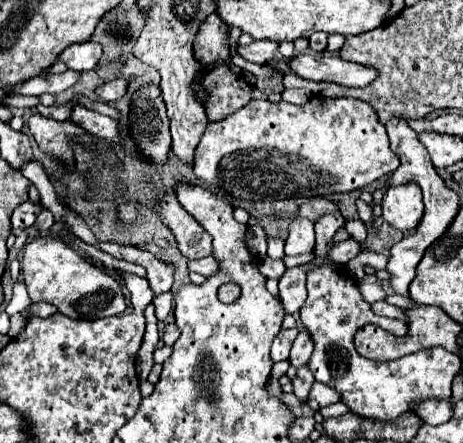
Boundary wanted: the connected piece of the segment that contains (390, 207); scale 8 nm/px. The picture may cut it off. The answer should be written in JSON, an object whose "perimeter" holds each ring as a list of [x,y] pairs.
{"perimeter":[[[413,182],[389,186],[383,196],[383,218],[399,230],[415,230],[423,216],[421,188]]]}

